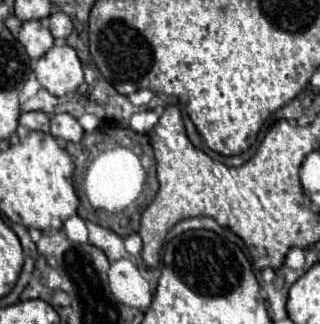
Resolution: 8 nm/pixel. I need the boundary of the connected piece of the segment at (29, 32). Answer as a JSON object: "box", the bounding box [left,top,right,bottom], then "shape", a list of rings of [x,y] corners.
{"box":[18,20,54,60],"shape":[[[28,20],[20,28],[18,42],[26,48],[28,56],[36,60],[36,58],[44,56],[52,48],[54,38],[52,38],[46,22],[42,22],[42,20]]]}

